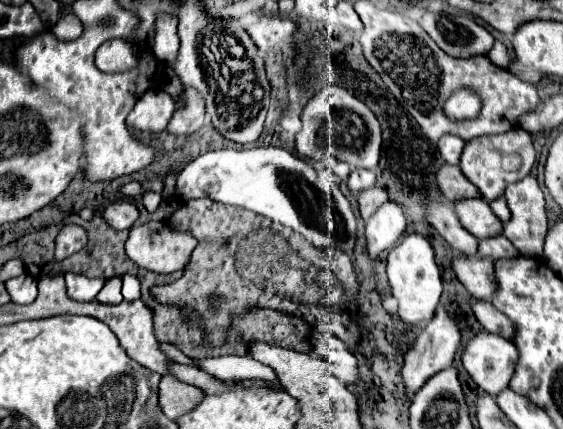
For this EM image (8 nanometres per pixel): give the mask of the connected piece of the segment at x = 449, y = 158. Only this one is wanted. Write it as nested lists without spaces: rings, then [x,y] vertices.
[[[444,134],[438,140],[440,154],[444,156],[444,160],[448,164],[458,164],[460,162],[460,154],[462,154],[464,146],[466,146],[466,140],[462,140],[460,136],[454,136],[454,134]]]

